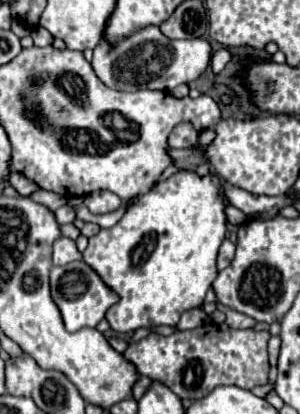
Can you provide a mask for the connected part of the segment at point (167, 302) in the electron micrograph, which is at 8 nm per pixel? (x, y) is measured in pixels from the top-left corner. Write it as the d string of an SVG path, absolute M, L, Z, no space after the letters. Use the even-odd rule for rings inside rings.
M180 171L166 181L160 181L158 187L130 205L114 227L100 229L98 235L90 237L82 257L118 295L118 303L106 311L106 319L114 331L132 333L140 327L178 325L184 311L204 303L204 295L218 275L216 255L226 237L224 205L226 203L220 199L220 181L216 173L200 177L196 171Z

